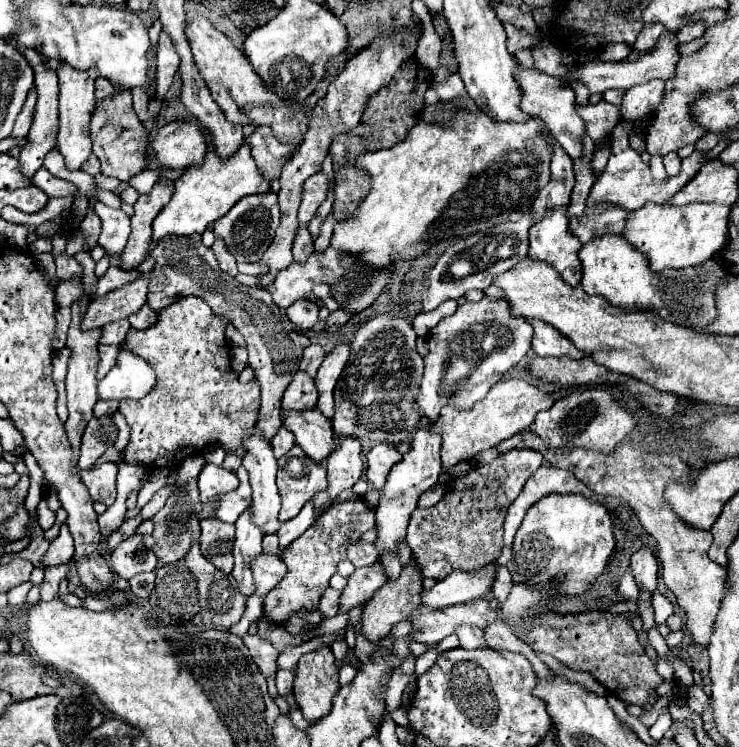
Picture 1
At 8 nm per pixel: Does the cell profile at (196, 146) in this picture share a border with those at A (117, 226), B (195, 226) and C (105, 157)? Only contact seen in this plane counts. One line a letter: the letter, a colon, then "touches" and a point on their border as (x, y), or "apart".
A: apart
B: touches (197, 164)
C: touches (148, 145)

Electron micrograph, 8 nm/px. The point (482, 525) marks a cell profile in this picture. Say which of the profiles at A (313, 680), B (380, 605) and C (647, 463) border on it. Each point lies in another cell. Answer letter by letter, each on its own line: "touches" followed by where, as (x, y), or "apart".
A: apart
B: touches (418, 569)
C: touches (537, 451)

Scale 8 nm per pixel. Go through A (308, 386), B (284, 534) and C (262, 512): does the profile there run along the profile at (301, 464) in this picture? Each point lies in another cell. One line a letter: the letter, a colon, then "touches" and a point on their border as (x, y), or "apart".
A: apart
B: touches (298, 513)
C: touches (278, 493)

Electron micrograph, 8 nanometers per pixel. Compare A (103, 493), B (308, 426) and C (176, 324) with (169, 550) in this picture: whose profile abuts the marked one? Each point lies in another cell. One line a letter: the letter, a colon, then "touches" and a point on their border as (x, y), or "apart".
A: apart
B: apart
C: touches (185, 458)

